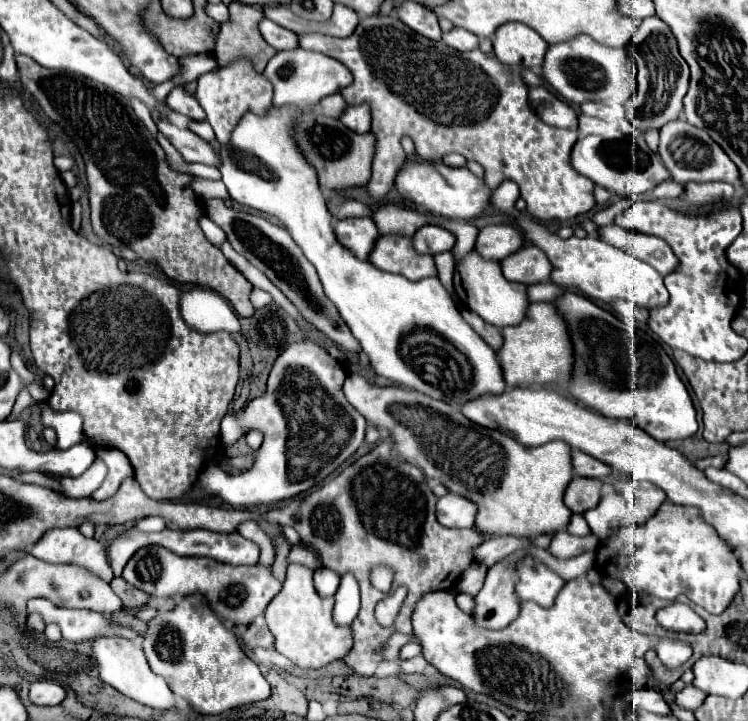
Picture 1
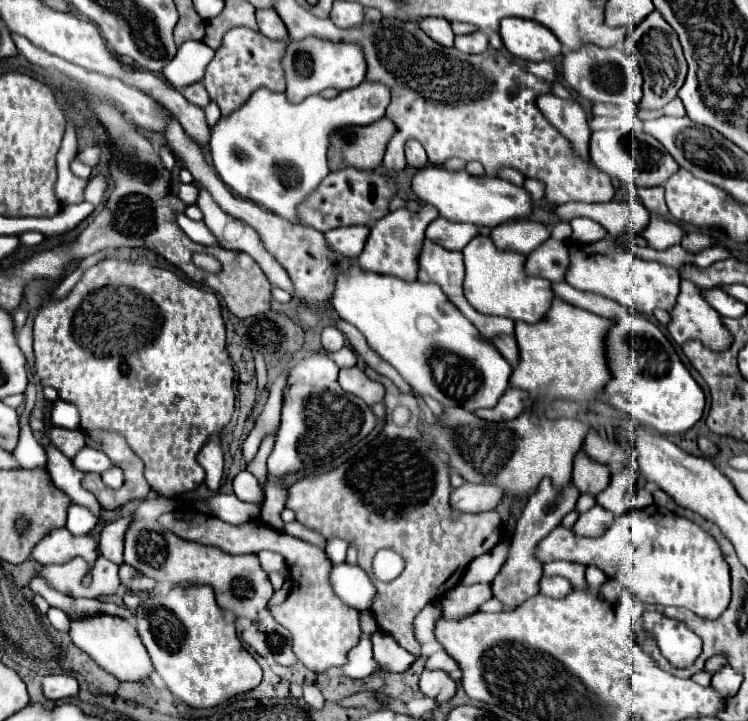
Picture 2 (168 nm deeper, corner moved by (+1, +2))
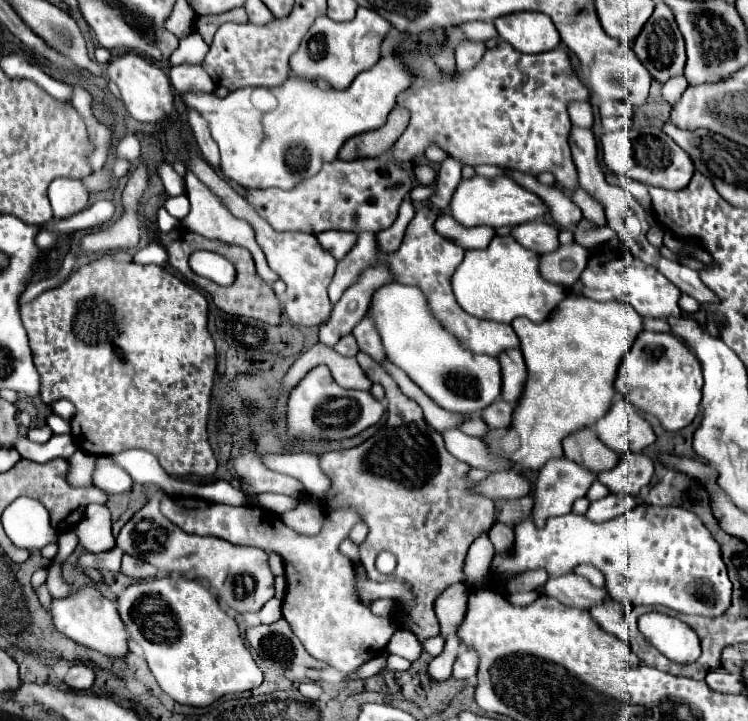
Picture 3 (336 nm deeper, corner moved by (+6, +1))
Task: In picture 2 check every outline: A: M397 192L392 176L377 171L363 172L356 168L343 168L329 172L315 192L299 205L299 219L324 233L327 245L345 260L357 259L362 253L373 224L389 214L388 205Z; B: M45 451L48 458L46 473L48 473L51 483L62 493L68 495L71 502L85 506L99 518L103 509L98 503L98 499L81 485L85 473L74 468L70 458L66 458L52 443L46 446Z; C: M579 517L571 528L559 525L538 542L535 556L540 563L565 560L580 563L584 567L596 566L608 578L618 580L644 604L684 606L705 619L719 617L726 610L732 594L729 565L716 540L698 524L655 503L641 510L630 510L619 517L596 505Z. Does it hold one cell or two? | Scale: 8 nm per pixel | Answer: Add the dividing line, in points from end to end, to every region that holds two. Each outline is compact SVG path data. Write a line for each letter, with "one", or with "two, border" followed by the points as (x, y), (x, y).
A: two, border (370, 227), (368, 225), (351, 223), (328, 229), (324, 233)
B: one
C: two, border (615, 517), (605, 531), (597, 537), (578, 536), (570, 530), (571, 528)

